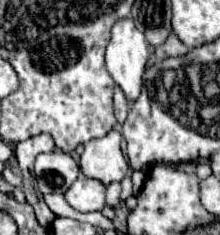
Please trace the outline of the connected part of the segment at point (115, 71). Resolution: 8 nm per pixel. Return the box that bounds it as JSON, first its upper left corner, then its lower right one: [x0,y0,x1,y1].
[105,17,147,101]

